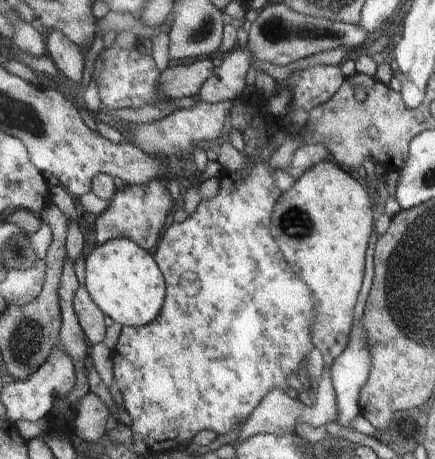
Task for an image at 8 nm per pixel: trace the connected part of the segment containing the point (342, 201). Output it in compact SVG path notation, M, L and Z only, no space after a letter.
M325 160L308 167L291 185L281 193L281 203L273 212L273 235L289 259L289 269L301 280L316 299L316 322L312 325L310 339L319 350L322 361L328 366L345 349L348 333L353 323L352 311L364 276L364 253L371 235L371 208L367 187L345 169Z

